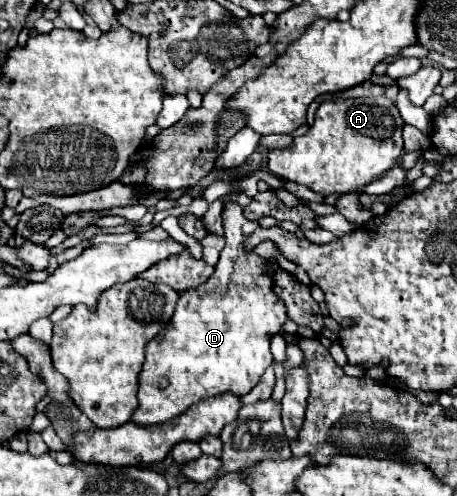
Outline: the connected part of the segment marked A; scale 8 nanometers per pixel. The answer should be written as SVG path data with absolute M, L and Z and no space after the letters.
M389 98L329 100L317 108L315 122L305 136L295 138L289 148L269 152L267 168L321 196L357 192L399 164L405 150L401 128L403 120Z

